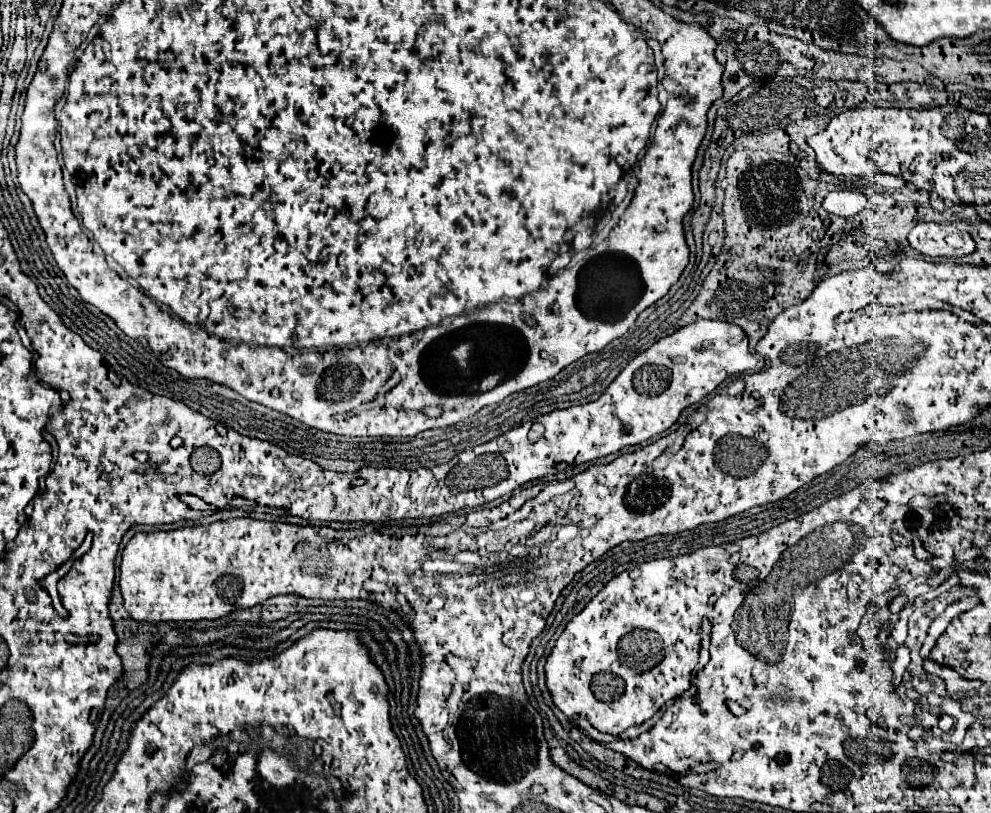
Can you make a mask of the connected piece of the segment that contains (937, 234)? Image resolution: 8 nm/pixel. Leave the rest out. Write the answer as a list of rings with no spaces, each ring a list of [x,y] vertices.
[[[919,222],[909,232],[909,244],[931,258],[963,258],[975,252],[975,240],[969,232],[957,230],[953,224],[935,224],[935,222]]]

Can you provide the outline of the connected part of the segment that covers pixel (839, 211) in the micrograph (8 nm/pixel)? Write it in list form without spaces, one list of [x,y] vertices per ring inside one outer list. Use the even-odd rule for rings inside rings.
[[[833,190],[825,196],[823,208],[837,216],[855,216],[867,206],[867,198],[863,192],[851,190]]]

